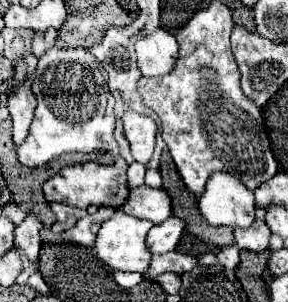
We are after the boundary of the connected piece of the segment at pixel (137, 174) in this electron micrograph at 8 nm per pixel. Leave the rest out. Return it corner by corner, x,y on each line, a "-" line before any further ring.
131,163
131,165
129,165
129,171
127,171
127,177
129,177
129,187
131,187
131,189
143,185
145,165
143,165
143,163

